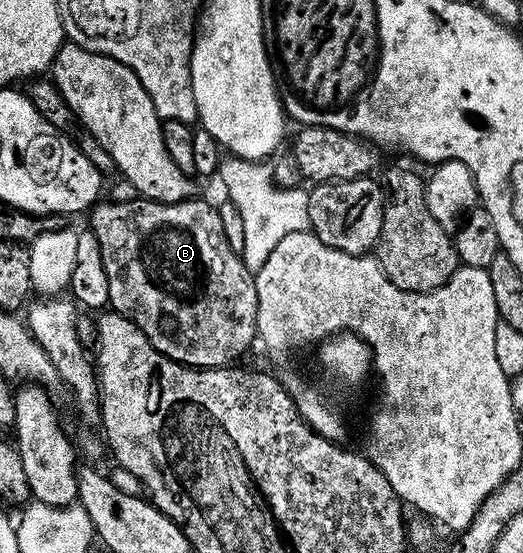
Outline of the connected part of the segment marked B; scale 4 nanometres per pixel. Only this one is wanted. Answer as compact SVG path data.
M135 199L136 201L104 201L92 206L90 216L92 225L90 231L98 239L98 247L102 247L102 264L106 267L106 279L110 283L108 305L115 312L120 313L130 323L134 323L146 335L146 339L162 355L184 365L192 365L196 369L222 369L231 366L248 348L252 341L257 340L256 316L258 315L258 291L253 273L244 266L241 254L234 252L230 243L226 243L226 231L222 231L222 219L219 208L215 204L207 205L204 201L189 199L187 201L150 201Z

